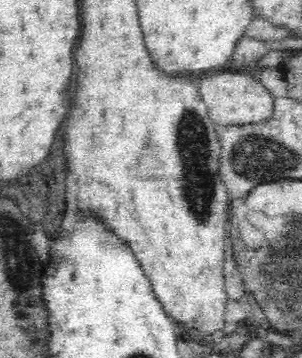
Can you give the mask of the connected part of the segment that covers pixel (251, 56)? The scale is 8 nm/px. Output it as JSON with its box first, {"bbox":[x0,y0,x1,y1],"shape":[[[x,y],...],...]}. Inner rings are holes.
{"bbox":[230,36,270,78],"shape":[[[244,36],[235,49],[234,58],[230,63],[230,69],[233,72],[246,73],[257,78],[266,69],[256,69],[254,66],[269,53],[270,49],[267,44]]]}

